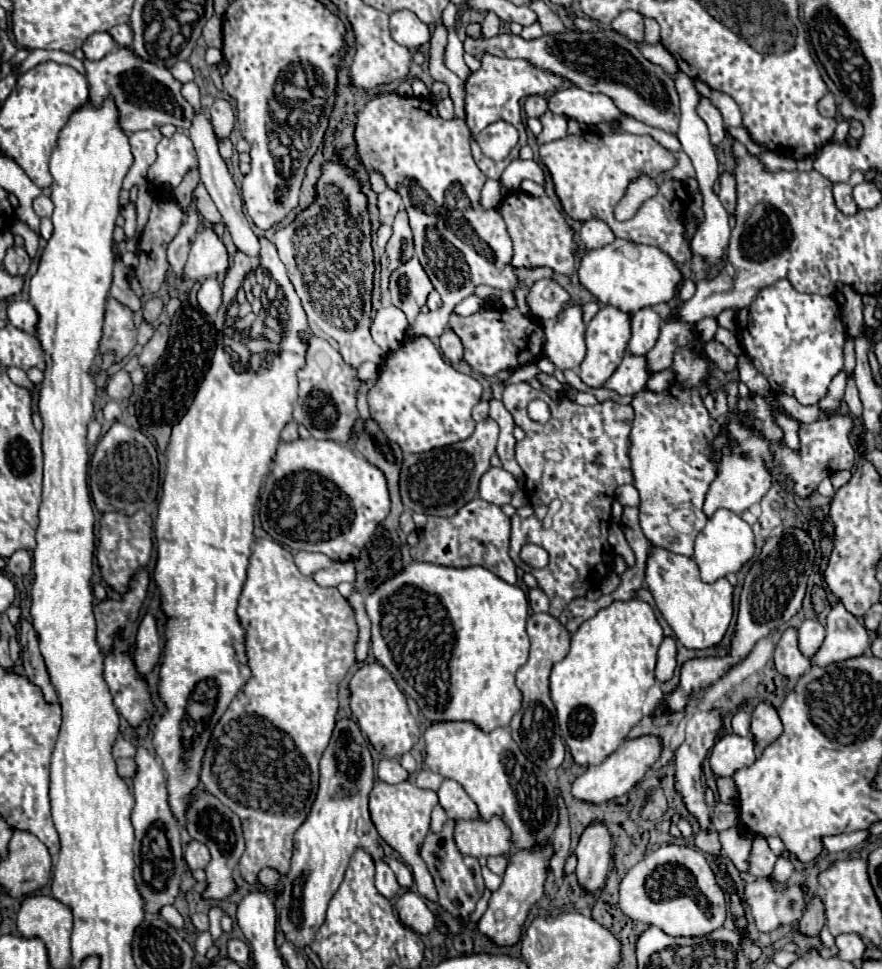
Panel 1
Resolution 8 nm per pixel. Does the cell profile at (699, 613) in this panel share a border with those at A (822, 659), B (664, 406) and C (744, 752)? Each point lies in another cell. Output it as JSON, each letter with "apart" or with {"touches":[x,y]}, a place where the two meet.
{"A":"apart","B":{"touches":[671,551]},"C":"apart"}

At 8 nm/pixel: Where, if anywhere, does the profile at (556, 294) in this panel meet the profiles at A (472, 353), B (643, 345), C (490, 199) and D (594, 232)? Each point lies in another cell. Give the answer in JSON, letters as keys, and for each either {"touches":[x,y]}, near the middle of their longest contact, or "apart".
{"A":{"touches":[529,303]},"B":"apart","C":"apart","D":"apart"}

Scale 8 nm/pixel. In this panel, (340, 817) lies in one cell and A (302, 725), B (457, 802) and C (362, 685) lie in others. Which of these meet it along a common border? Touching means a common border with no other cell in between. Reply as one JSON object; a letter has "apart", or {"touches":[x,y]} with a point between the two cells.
{"A":{"touches":[314,798]},"B":"apart","C":{"touches":[362,733]}}

